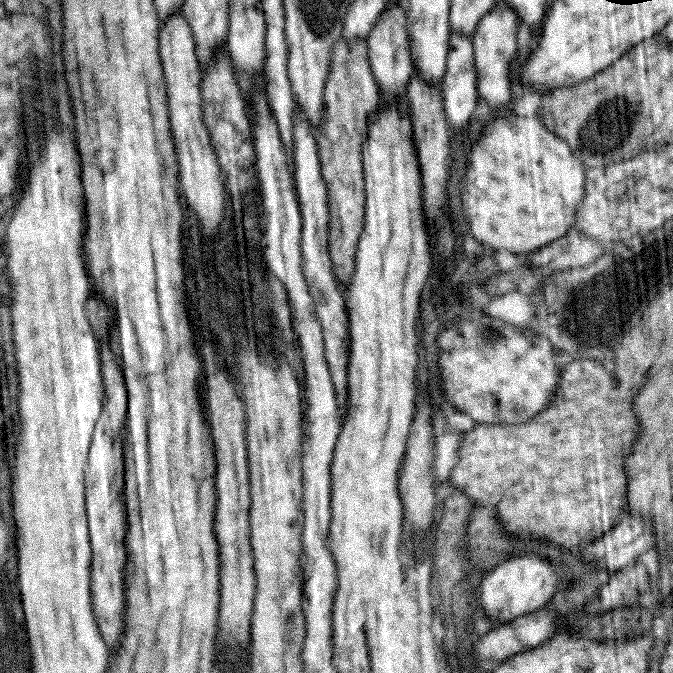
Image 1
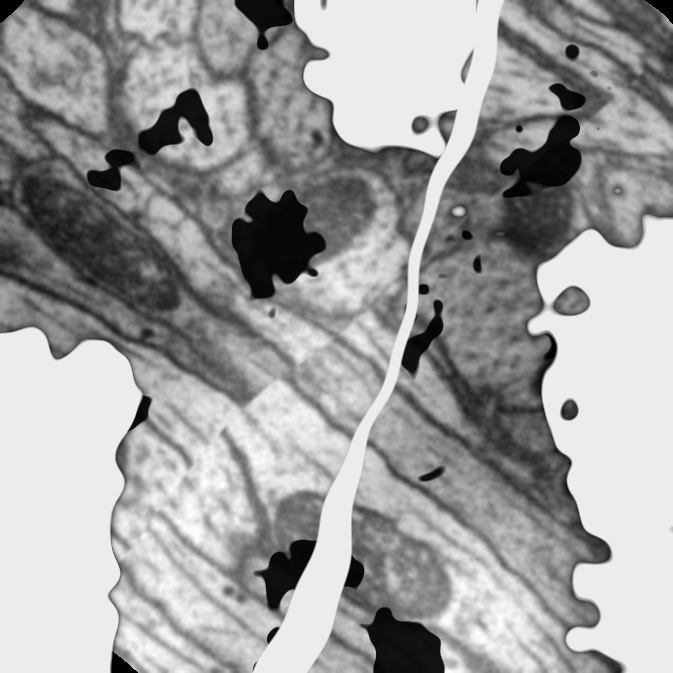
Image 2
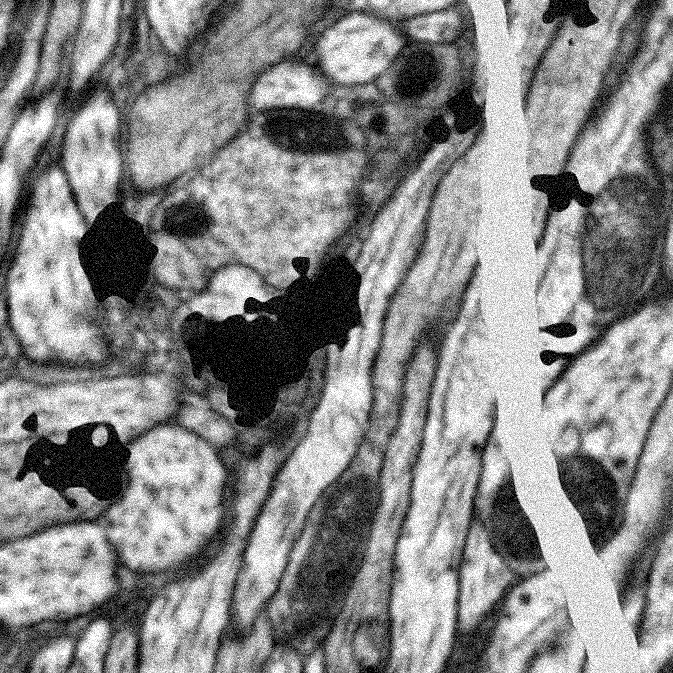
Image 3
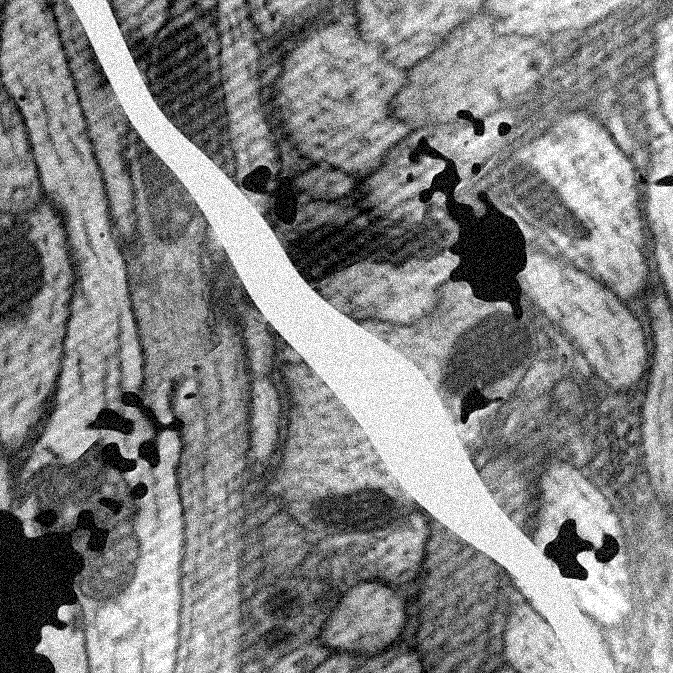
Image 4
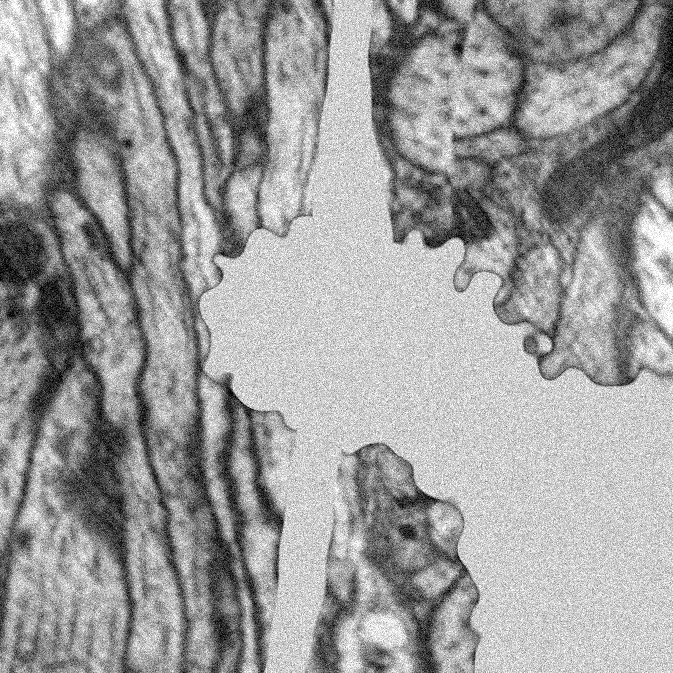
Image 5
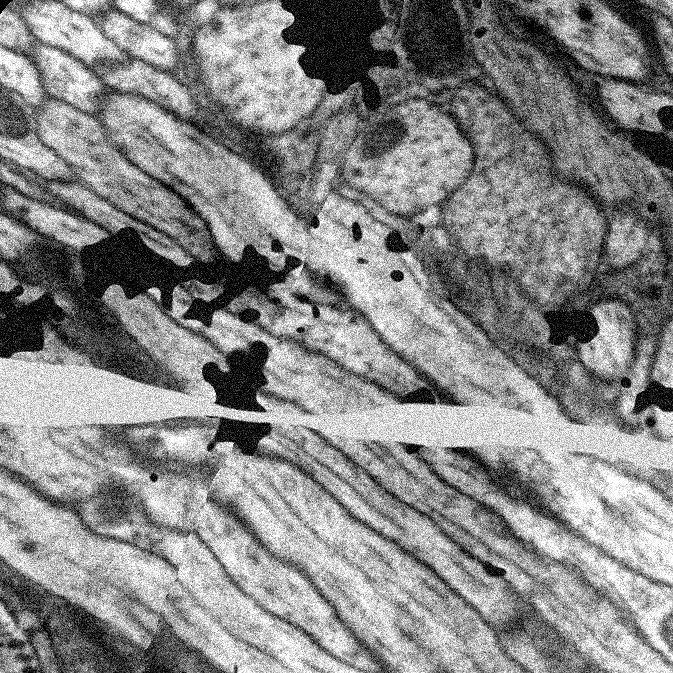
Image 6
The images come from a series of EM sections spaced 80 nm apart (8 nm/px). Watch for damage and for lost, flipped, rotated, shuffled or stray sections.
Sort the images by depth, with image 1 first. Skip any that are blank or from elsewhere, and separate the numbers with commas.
1, 6, 5, 3, 2, 4

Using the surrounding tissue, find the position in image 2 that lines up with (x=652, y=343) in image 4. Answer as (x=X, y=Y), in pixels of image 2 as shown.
(x=643, y=88)

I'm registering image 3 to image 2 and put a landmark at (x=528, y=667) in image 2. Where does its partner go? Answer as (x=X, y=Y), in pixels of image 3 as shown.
(x=666, y=68)

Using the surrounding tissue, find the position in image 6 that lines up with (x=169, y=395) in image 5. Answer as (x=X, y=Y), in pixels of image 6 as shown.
(x=348, y=407)

